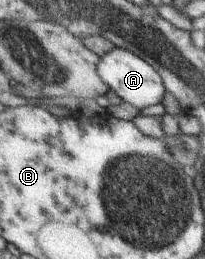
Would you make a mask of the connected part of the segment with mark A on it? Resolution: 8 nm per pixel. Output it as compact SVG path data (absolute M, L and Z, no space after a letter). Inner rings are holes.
M115 48L112 51L108 51L100 59L97 73L108 89L114 91L122 101L139 110L158 105L162 102L166 92L162 77L145 60L124 48Z

